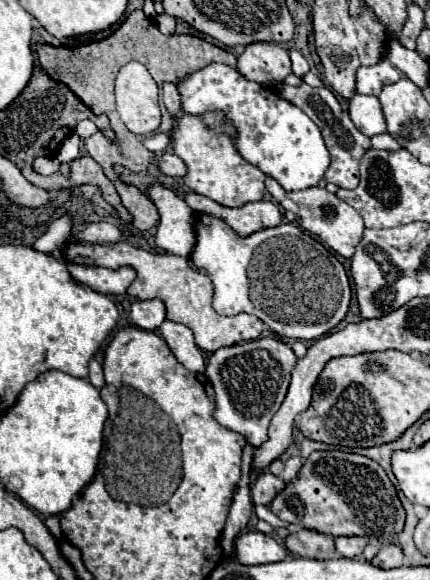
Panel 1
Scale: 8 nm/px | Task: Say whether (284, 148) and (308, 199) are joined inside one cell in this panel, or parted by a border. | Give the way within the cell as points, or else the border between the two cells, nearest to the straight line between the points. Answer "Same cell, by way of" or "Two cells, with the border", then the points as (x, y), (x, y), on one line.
Two cells, with the border (267, 176), (275, 179), (282, 186), (282, 189), (289, 192), (303, 191), (304, 189), (318, 186)

